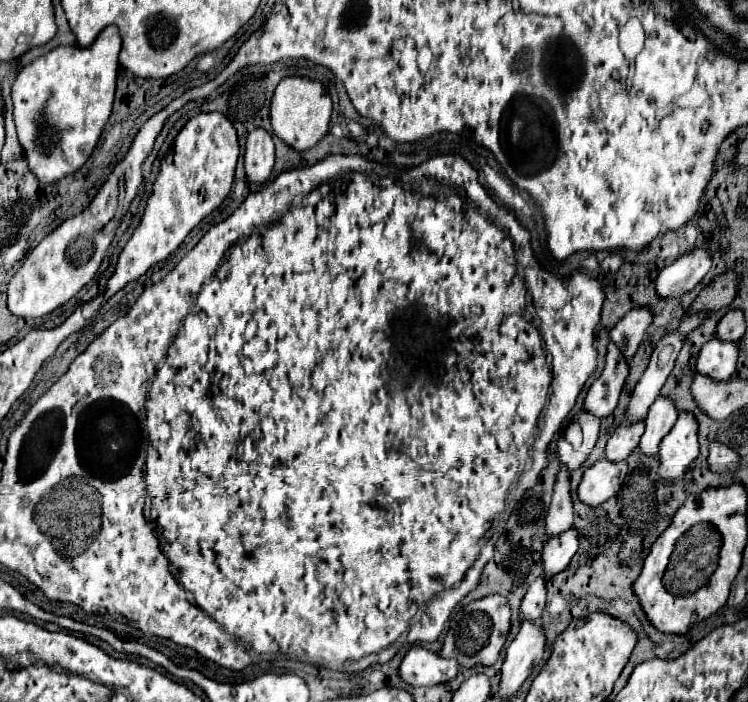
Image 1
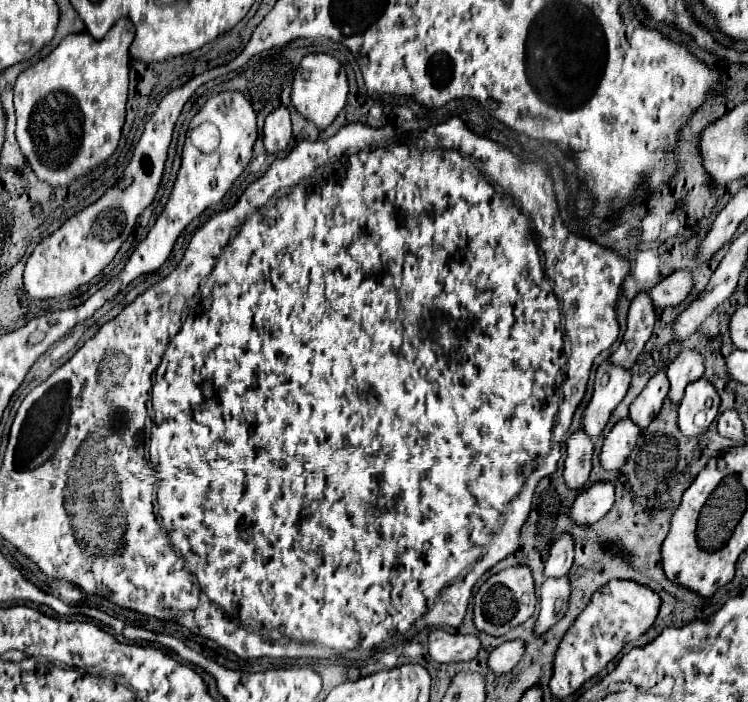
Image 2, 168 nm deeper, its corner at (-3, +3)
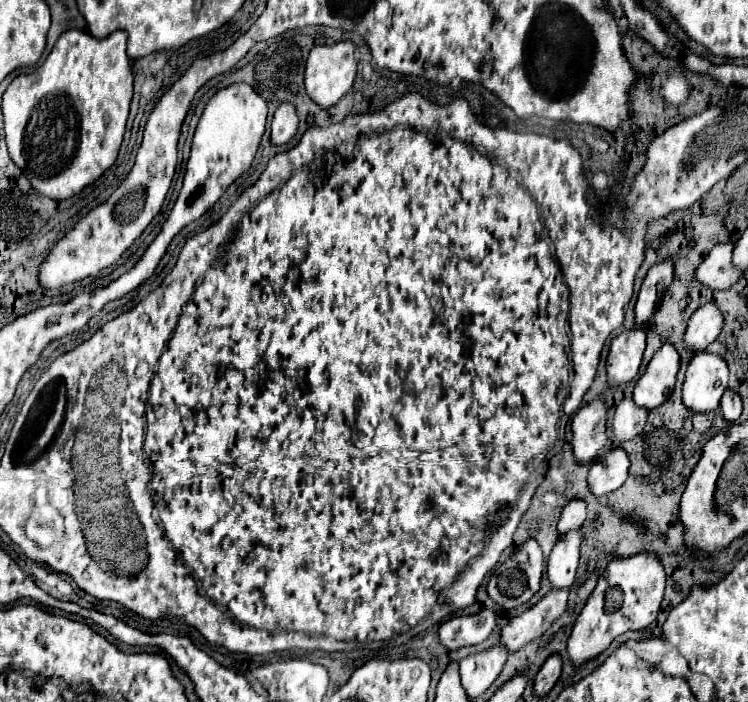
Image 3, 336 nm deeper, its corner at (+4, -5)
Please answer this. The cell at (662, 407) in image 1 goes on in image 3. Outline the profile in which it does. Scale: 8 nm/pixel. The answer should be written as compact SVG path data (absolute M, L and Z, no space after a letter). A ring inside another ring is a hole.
M706 304L698 308L690 320L684 334L684 350L692 352L696 356L698 352L704 352L706 346L720 334L722 330L722 314L714 304Z

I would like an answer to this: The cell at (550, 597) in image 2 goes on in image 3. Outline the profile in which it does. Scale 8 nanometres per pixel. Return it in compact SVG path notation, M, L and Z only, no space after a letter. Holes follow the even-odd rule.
M582 530L574 532L574 536L566 536L566 540L558 540L548 558L546 576L554 590L570 588L574 582L576 566L578 566L578 546L582 542Z

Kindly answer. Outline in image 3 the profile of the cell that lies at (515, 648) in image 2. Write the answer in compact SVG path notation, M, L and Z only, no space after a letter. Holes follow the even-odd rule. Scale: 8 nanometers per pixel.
M552 590L536 606L532 606L530 610L522 612L518 618L504 624L500 642L508 650L508 654L522 650L526 644L542 636L542 632L546 632L566 610L566 598L568 590L566 592Z

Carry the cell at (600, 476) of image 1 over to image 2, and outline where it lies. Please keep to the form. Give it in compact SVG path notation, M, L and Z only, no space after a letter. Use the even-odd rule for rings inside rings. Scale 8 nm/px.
M623 418L619 420L611 432L605 436L603 442L603 450L601 450L601 464L605 470L613 470L613 468L621 468L627 460L627 456L631 454L631 450L637 444L637 436L639 436L641 428L637 428L637 424L633 424L631 420Z

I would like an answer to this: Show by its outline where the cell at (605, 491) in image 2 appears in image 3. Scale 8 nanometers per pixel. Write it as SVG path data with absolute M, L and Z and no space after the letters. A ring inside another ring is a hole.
M608 450L596 464L592 464L588 474L588 488L596 498L606 498L616 492L628 476L628 456L624 450Z

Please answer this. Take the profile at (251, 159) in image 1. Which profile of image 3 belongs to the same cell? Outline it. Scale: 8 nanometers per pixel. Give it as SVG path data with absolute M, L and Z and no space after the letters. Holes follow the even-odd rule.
M280 104L274 112L272 126L270 126L270 140L276 146L284 146L298 128L298 116L294 112L292 104Z

